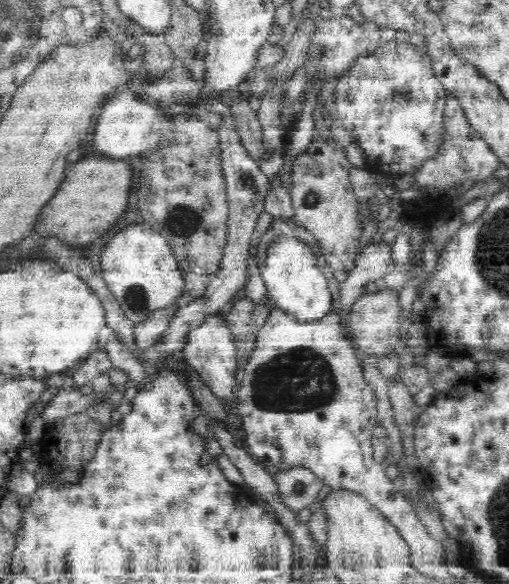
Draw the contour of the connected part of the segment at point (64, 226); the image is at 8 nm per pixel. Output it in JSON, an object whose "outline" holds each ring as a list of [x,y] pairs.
{"outline":[[[84,155],[78,162],[73,163],[66,173],[67,179],[63,180],[55,197],[43,209],[35,231],[59,235],[71,245],[86,247],[97,237],[102,237],[125,215],[127,203],[131,200],[127,193],[131,191],[133,183],[133,169],[125,158]]]}

